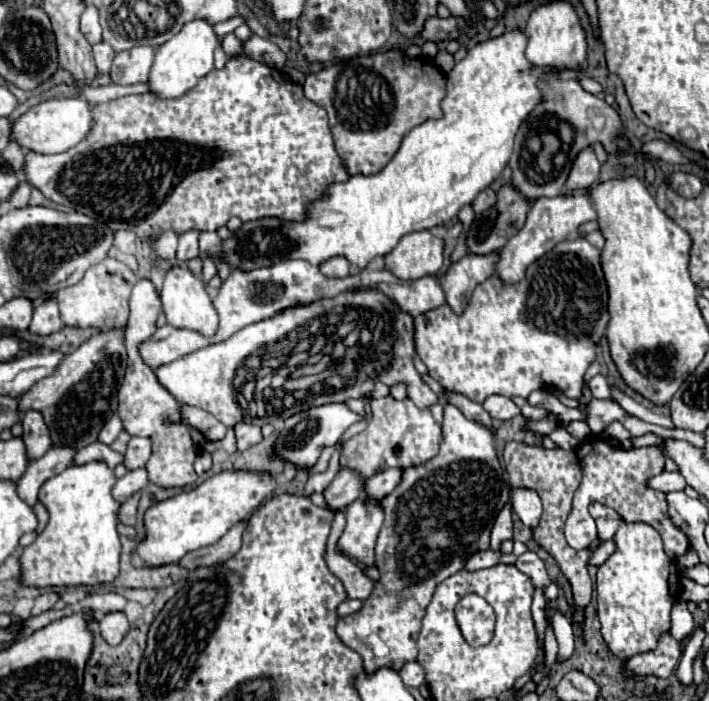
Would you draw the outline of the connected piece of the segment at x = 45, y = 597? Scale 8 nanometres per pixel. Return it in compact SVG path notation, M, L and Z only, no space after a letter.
M45 592L45 594L37 596L37 598L35 598L35 606L33 606L33 610L31 610L31 616L37 616L37 614L41 614L41 612L45 612L45 610L51 610L57 600L59 600L59 594L55 594L55 592L49 592L49 594Z

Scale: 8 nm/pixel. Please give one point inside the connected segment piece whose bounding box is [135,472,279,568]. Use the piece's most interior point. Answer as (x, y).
(195, 518)

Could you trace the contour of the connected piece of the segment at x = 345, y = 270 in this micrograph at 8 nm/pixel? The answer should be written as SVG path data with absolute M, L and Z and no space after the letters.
M339 256L329 258L327 262L323 262L323 264L319 266L319 270L321 270L325 276L329 276L329 278L347 278L347 276L351 274L349 262L347 262L345 258L339 258Z

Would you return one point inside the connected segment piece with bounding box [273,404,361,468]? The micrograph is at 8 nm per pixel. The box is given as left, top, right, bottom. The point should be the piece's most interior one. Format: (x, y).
(304, 436)

